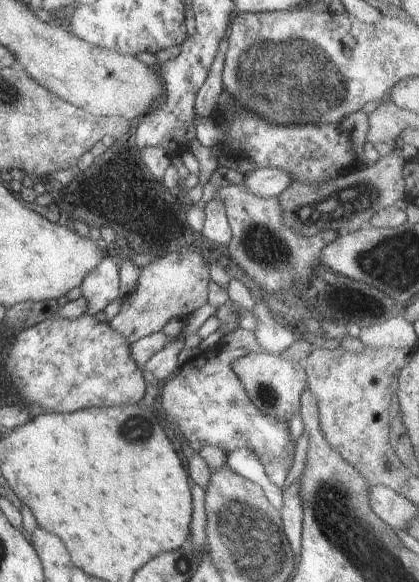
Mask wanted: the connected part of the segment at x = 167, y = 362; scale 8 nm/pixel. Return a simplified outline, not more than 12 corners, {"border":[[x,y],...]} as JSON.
{"border":[[184,336],[149,359],[143,370],[165,383],[179,366]]}

